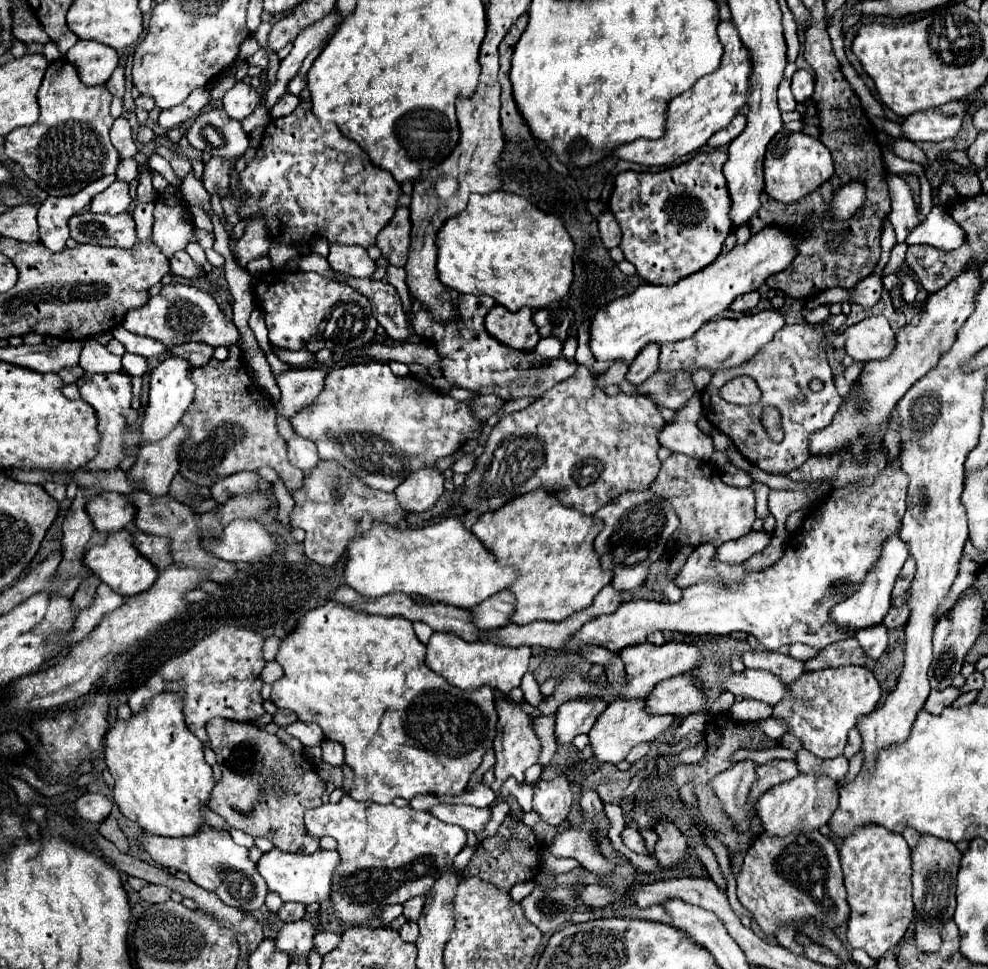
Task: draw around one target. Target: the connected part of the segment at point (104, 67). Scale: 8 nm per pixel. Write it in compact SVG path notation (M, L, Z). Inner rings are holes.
M78 41L66 53L66 59L78 69L80 81L88 87L106 83L118 65L118 53L112 47L94 41Z

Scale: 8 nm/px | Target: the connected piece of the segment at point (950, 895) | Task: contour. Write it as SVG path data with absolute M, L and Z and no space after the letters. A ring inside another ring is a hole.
M922 835L916 849L912 851L912 883L914 883L914 913L916 913L916 929L914 941L920 953L936 953L942 945L940 929L946 921L952 919L956 907L956 873L960 865L962 853L954 843L936 839L930 835Z

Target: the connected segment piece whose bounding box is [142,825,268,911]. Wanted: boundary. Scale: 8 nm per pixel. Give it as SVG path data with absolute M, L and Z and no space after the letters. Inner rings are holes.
M204 825L196 835L182 837L182 839L158 837L158 835L142 831L142 845L158 865L174 867L178 871L188 873L198 887L214 891L230 907L236 907L242 911L254 911L264 905L266 893L268 893L266 883L258 875L256 863L248 859L248 849L236 845L228 831L220 831L210 825Z

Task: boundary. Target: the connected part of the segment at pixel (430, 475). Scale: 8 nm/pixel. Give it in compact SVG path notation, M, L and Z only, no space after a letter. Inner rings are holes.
M422 467L398 485L394 493L408 513L426 513L444 493L444 475L434 467Z

